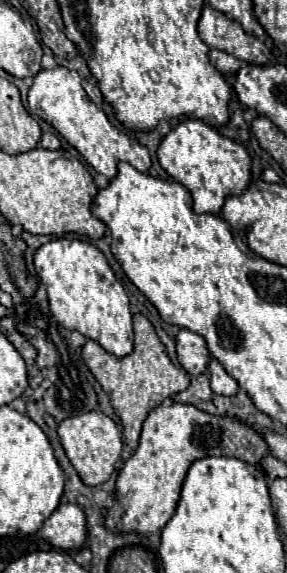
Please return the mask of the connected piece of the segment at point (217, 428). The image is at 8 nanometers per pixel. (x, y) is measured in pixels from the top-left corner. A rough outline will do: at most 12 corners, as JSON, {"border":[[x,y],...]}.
{"border":[[161,404],[119,470],[105,524],[161,532],[195,460],[257,466],[269,448],[239,418]]}

